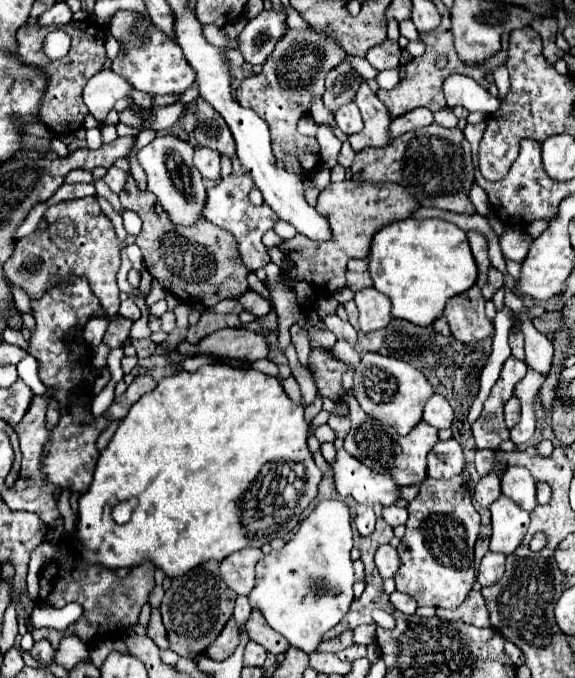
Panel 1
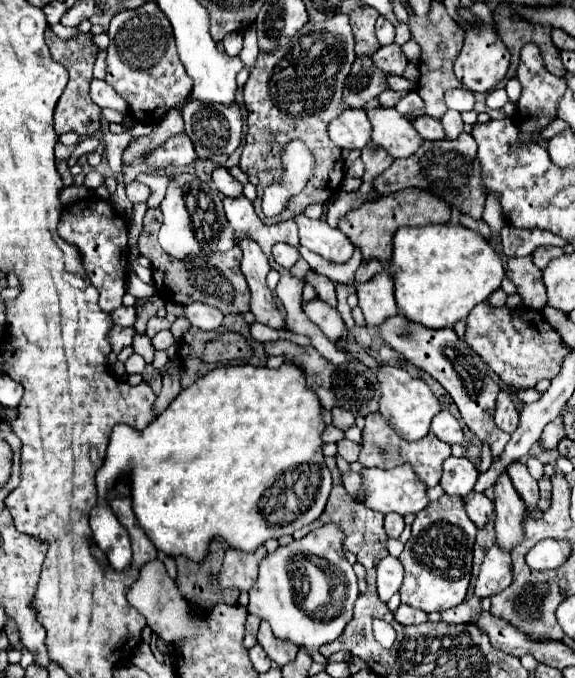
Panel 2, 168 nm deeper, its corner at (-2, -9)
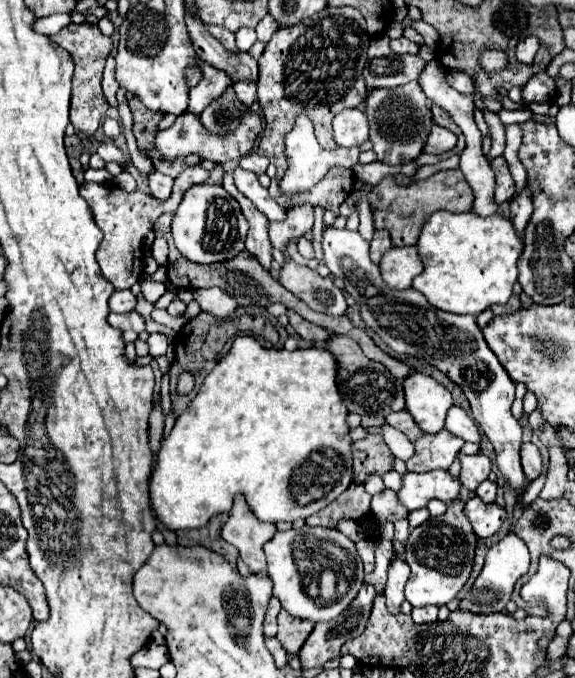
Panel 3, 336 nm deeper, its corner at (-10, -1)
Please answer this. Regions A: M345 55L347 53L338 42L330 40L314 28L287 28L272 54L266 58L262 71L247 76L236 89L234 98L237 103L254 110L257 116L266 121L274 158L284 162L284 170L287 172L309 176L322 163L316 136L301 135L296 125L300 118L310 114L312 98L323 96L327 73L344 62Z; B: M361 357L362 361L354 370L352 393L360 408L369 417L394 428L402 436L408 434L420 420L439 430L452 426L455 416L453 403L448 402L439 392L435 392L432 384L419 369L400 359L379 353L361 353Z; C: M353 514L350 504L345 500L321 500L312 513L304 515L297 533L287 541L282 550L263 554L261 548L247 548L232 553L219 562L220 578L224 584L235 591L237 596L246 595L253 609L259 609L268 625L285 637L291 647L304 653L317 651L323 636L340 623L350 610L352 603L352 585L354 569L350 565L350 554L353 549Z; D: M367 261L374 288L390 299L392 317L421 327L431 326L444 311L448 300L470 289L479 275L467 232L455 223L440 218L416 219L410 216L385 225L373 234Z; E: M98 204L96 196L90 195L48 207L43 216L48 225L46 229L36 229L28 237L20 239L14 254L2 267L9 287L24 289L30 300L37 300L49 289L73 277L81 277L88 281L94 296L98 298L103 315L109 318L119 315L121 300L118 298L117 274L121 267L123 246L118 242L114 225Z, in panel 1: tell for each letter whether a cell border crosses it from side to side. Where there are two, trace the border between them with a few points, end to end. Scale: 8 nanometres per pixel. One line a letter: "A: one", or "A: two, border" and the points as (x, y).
A: one
B: two, border (434, 391), (423, 406), (422, 419)
C: two, border (265, 554), (254, 567), (254, 584), (247, 595)
D: one
E: one

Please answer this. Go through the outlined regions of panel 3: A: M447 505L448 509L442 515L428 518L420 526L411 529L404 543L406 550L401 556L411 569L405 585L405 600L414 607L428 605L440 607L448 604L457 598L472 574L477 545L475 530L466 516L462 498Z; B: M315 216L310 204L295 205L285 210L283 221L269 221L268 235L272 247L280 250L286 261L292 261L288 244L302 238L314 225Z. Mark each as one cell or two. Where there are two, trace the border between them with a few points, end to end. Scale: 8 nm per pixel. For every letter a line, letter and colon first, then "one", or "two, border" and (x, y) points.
A: one
B: one

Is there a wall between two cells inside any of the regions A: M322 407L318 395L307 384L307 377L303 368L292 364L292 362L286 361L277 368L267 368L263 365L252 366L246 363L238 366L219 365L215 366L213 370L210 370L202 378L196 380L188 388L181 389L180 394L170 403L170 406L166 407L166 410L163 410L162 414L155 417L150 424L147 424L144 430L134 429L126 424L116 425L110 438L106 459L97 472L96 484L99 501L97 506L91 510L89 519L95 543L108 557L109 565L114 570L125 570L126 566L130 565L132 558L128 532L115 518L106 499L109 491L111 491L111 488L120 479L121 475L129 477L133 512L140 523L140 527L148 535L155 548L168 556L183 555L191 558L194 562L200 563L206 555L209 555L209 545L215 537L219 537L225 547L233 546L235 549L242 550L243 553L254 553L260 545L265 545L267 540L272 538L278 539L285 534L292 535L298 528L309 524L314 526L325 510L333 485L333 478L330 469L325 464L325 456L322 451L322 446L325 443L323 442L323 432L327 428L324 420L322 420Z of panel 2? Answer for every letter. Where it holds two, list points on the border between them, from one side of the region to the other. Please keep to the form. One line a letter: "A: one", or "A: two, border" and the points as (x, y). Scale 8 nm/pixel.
A: one

